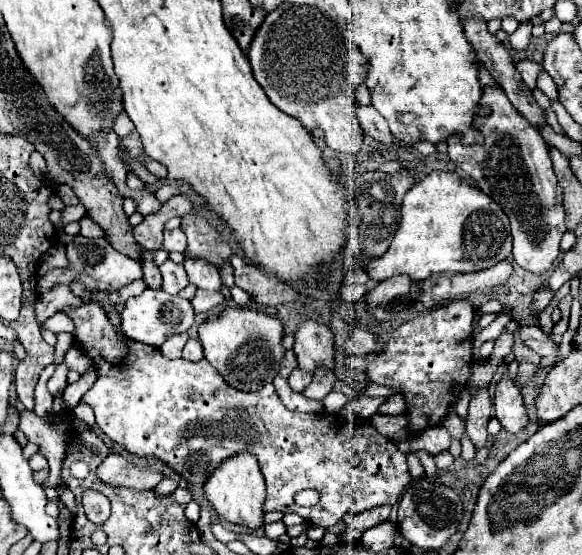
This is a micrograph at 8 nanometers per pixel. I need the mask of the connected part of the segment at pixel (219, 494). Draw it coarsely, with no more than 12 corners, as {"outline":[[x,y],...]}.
{"outline":[[250,451],[224,459],[204,483],[222,519],[262,525],[266,499]]}

